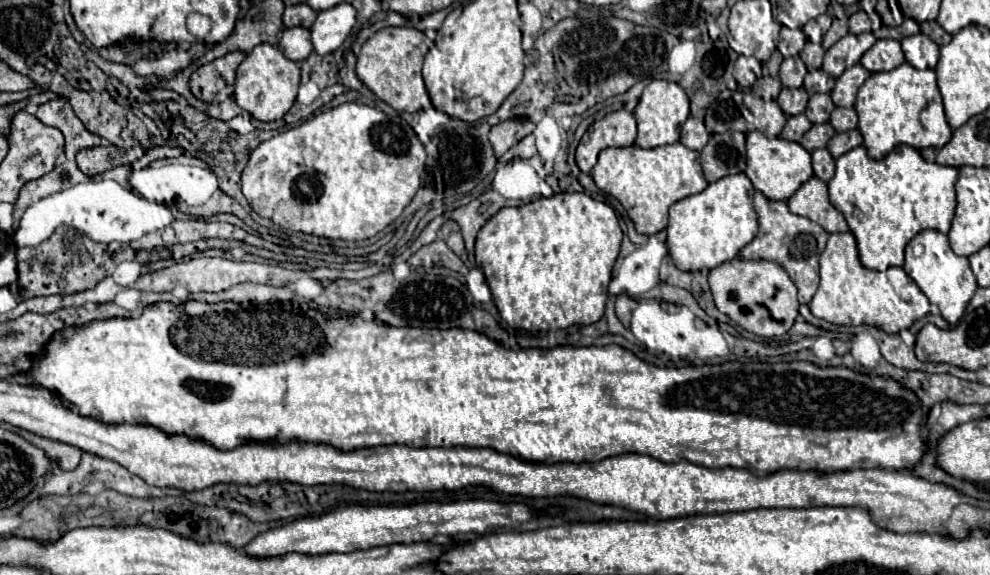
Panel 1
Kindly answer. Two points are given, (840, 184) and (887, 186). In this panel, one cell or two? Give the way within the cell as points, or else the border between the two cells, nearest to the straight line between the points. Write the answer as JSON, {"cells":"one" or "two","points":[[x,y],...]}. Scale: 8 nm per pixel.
{"cells":"one","points":[[852,185],[871,184],[880,190]]}

